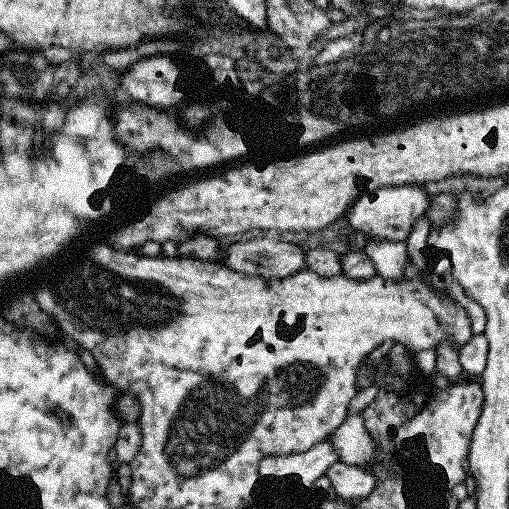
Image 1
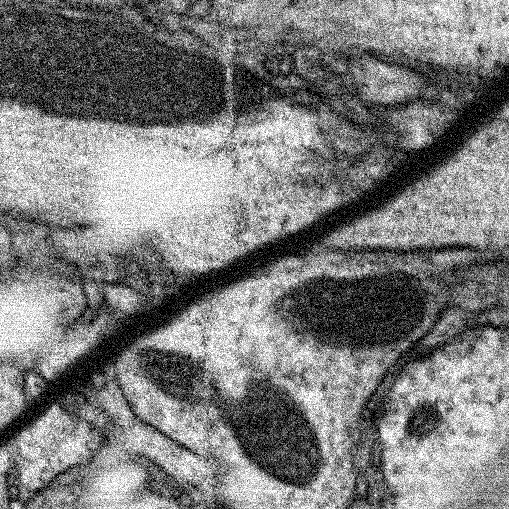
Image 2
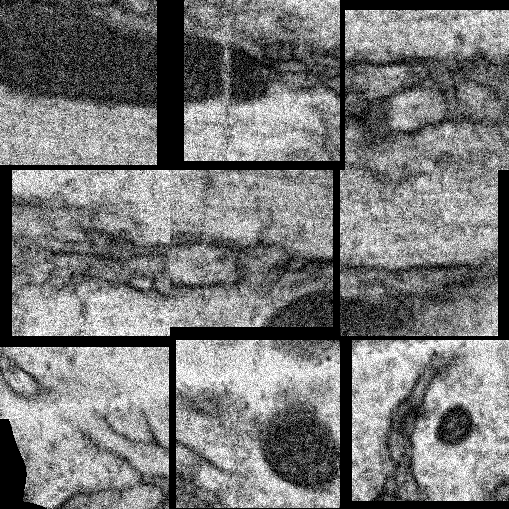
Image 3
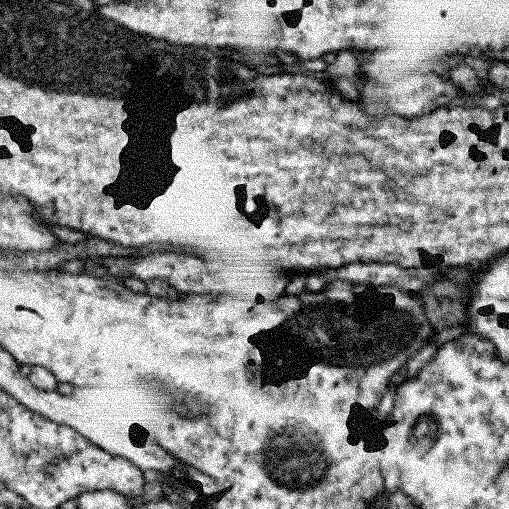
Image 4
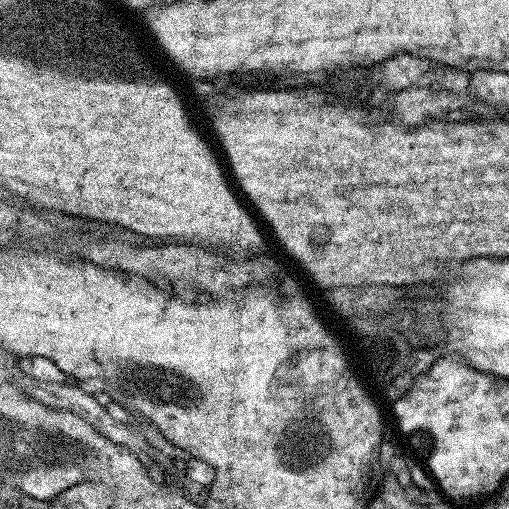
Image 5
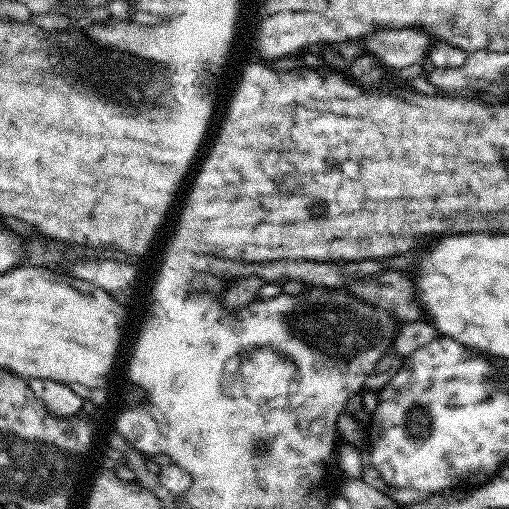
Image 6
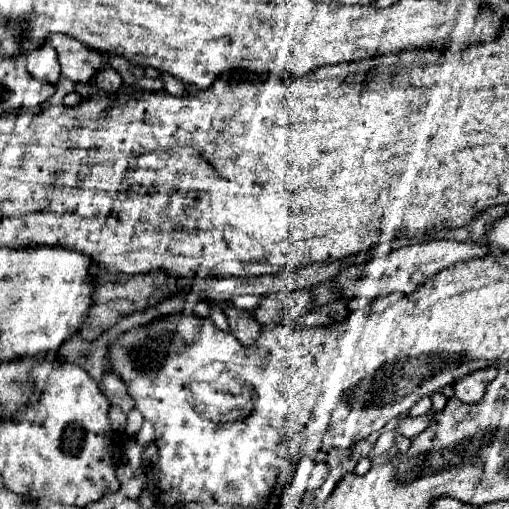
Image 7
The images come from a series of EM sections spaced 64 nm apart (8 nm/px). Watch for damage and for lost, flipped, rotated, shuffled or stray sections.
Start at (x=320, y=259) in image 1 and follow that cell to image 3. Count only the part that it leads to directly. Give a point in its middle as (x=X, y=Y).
(x=164, y=284)

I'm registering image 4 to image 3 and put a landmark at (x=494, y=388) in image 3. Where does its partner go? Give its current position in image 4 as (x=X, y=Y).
(x=464, y=394)

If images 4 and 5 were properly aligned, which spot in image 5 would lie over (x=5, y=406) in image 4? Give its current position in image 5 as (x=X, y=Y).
(x=5, y=395)

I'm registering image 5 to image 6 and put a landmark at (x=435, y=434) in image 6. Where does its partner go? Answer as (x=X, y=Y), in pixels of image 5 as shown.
(x=437, y=457)

